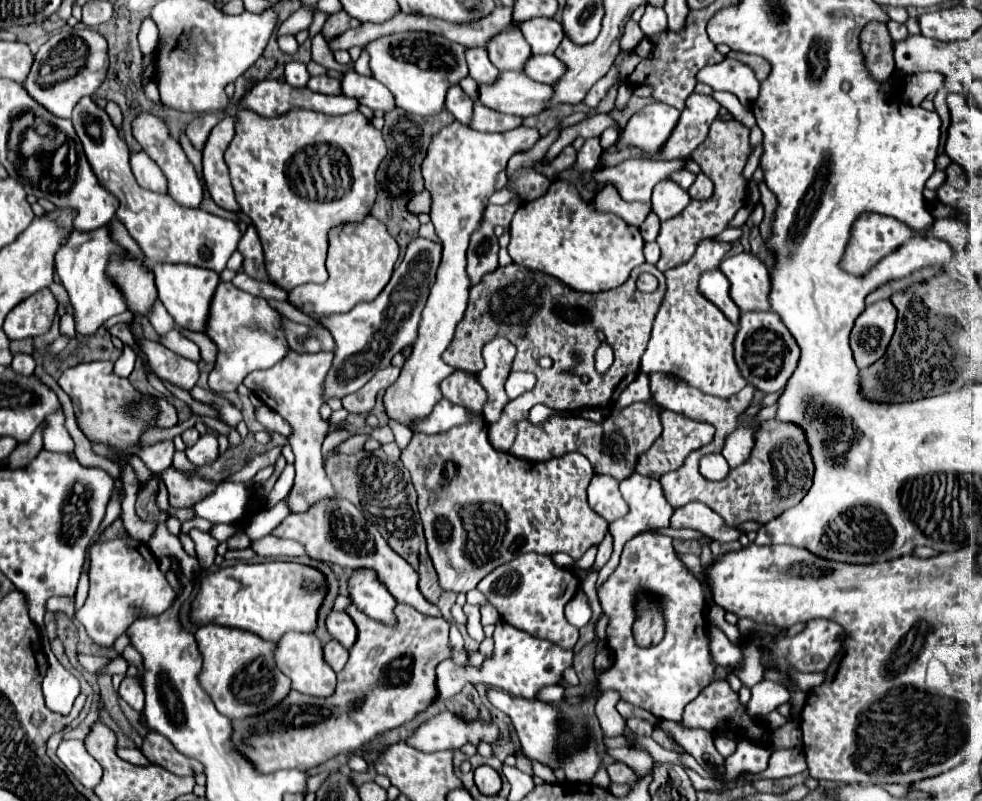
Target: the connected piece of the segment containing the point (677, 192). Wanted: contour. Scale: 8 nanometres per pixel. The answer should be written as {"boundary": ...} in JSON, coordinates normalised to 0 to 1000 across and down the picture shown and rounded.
{"boundary":[[[674,225],[665,235],[664,252],[668,252],[668,267],[672,267],[672,275],[680,275],[695,265],[703,255],[703,245],[699,237],[695,237],[690,230],[682,225]]]}

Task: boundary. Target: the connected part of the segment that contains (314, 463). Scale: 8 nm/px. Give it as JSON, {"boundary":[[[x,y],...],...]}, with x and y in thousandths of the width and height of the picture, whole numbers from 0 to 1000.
{"boundary":[[[293,439],[283,454],[279,454],[273,462],[263,462],[255,464],[248,472],[248,482],[261,492],[273,509],[283,514],[295,532],[297,532],[297,544],[295,544],[295,557],[297,564],[301,567],[301,597],[299,607],[291,622],[293,637],[295,639],[312,639],[312,634],[318,634],[324,624],[328,622],[342,622],[342,614],[332,597],[330,589],[330,572],[328,572],[328,552],[334,542],[334,527],[326,522],[326,507],[328,502],[328,477],[332,464],[336,462],[338,454],[338,439],[324,439],[324,442],[301,442]]]}

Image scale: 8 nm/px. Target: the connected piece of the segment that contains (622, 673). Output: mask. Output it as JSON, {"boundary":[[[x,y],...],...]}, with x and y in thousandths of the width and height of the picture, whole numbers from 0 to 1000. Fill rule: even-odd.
{"boundary":[[[658,663],[646,669],[635,679],[633,697],[625,717],[611,732],[609,747],[613,754],[615,769],[621,769],[621,782],[619,782],[619,806],[625,814],[625,831],[617,836],[611,844],[611,861],[629,861],[633,874],[652,881],[656,886],[662,886],[668,896],[672,899],[682,899],[692,901],[695,889],[701,876],[705,876],[715,859],[719,859],[727,849],[727,836],[729,829],[723,819],[723,799],[719,794],[719,779],[717,779],[717,739],[715,730],[707,719],[703,719],[703,712],[688,697],[688,689],[684,680],[684,672],[672,664]],[[653,740],[662,740],[673,753],[678,784],[676,797],[668,806],[652,809],[646,801],[644,794],[644,779],[646,779],[646,748]]]}

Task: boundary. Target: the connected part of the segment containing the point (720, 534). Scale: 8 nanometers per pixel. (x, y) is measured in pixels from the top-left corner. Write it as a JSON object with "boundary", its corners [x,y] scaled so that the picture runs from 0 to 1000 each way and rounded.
{"boundary":[[[703,627],[699,632],[688,634],[682,657],[711,662],[719,672],[729,677],[745,677],[745,674],[752,674],[756,667],[749,659],[739,657],[739,652],[731,642],[727,642],[719,629],[713,629],[713,627]]]}

